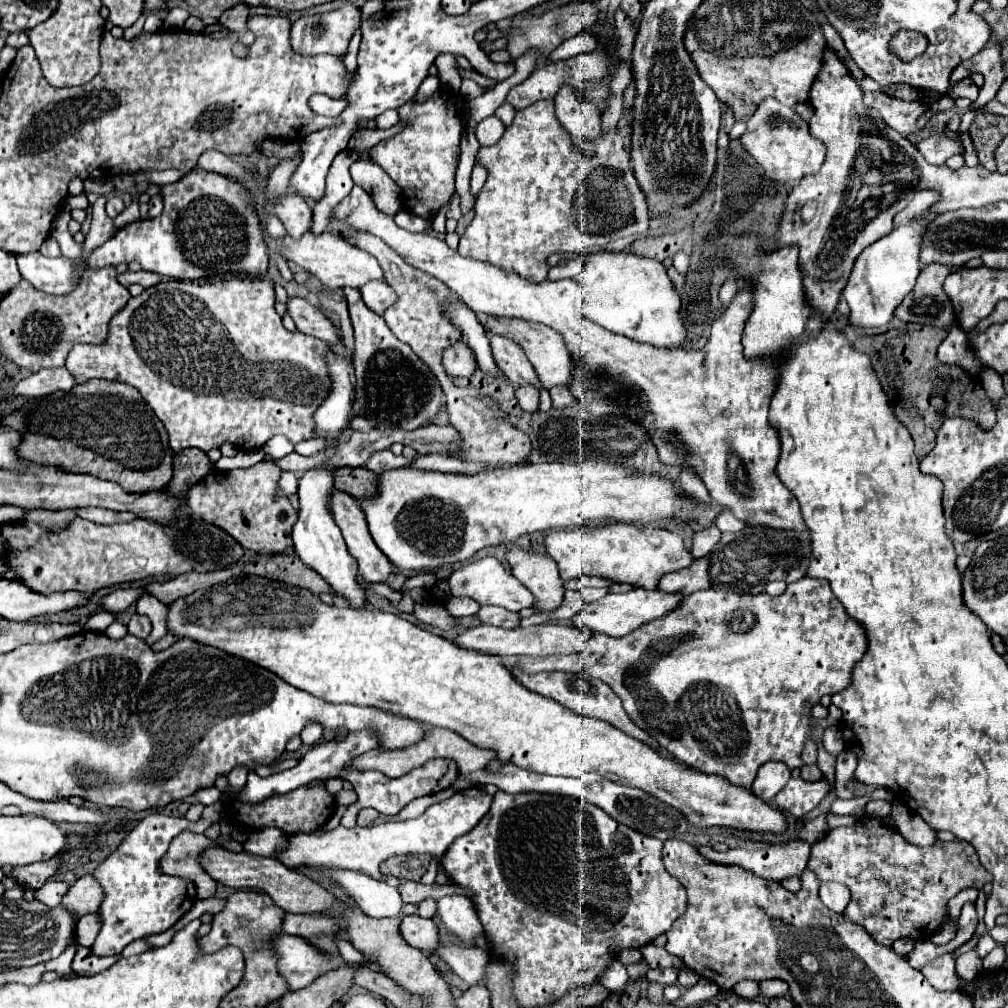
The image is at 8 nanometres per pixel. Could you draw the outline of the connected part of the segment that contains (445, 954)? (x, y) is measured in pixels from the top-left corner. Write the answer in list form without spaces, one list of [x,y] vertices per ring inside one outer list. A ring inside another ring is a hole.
[[[442,945],[440,951],[436,951],[450,969],[460,975],[468,985],[474,985],[474,981],[480,981],[482,973],[488,965],[488,951],[480,947],[458,947],[458,945]]]

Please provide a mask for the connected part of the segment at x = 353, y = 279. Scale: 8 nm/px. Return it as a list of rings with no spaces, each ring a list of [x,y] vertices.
[[[306,231],[298,241],[294,241],[286,235],[280,253],[282,253],[284,259],[300,265],[304,271],[312,273],[316,279],[320,279],[324,285],[328,285],[332,289],[346,287],[346,285],[360,289],[364,283],[384,277],[378,261],[372,255],[368,255],[366,251],[350,245],[342,237],[332,235],[330,231],[324,231],[320,235],[314,235],[312,231]]]

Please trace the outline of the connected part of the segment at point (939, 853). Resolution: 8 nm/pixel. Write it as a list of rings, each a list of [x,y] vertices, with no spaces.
[[[866,815],[860,817],[850,827],[838,827],[828,831],[828,835],[822,841],[814,843],[808,869],[820,881],[838,881],[848,885],[852,899],[844,909],[844,917],[864,927],[882,945],[892,945],[900,937],[910,937],[914,941],[932,937],[946,917],[946,903],[950,897],[954,897],[958,891],[966,887],[982,889],[988,881],[992,881],[992,875],[980,865],[980,859],[970,843],[938,841],[930,847],[916,847],[910,845],[898,831],[888,829],[874,817],[866,817]]]

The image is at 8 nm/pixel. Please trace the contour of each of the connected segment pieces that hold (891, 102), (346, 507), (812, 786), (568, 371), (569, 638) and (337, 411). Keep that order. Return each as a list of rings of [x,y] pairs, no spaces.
[[[866,91],[862,97],[862,103],[868,109],[876,109],[878,115],[884,119],[884,123],[902,135],[914,135],[922,131],[924,127],[918,127],[916,121],[922,115],[926,115],[930,109],[930,105],[924,101],[896,99],[884,91],[876,91],[876,93]]]
[[[334,491],[334,501],[330,501],[330,507],[334,509],[334,521],[344,535],[348,551],[358,559],[360,575],[364,577],[364,581],[384,583],[384,579],[390,575],[392,563],[370,537],[358,501],[344,491]]]
[[[800,777],[790,779],[784,789],[774,797],[776,807],[792,813],[794,817],[804,817],[814,807],[820,805],[820,801],[826,797],[830,785],[826,781],[806,783]]]
[[[488,315],[488,317],[480,319],[480,321],[482,321],[482,325],[484,325],[486,331],[490,331],[494,335],[502,335],[502,337],[514,339],[514,341],[518,341],[518,345],[522,345],[526,357],[532,361],[532,367],[536,369],[536,373],[538,373],[538,377],[540,377],[540,381],[544,383],[546,389],[550,389],[554,385],[564,385],[564,387],[570,385],[574,363],[572,363],[570,351],[566,349],[562,337],[554,329],[550,329],[550,327],[546,327],[542,323],[524,321],[524,319],[516,319],[516,317],[506,319],[506,317]]]
[[[480,625],[474,629],[462,629],[454,643],[464,649],[494,653],[500,657],[510,655],[530,655],[530,657],[546,657],[548,653],[578,653],[586,645],[586,641],[592,637],[592,631],[588,629],[576,629],[576,627],[562,627],[562,625],[534,625],[534,627],[518,627],[518,629],[502,629],[492,625]]]
[[[338,353],[328,355],[330,361],[330,377],[332,377],[332,393],[314,413],[314,421],[322,439],[330,445],[336,443],[336,437],[342,435],[342,429],[348,423],[350,415],[350,399],[352,399],[352,365]]]

